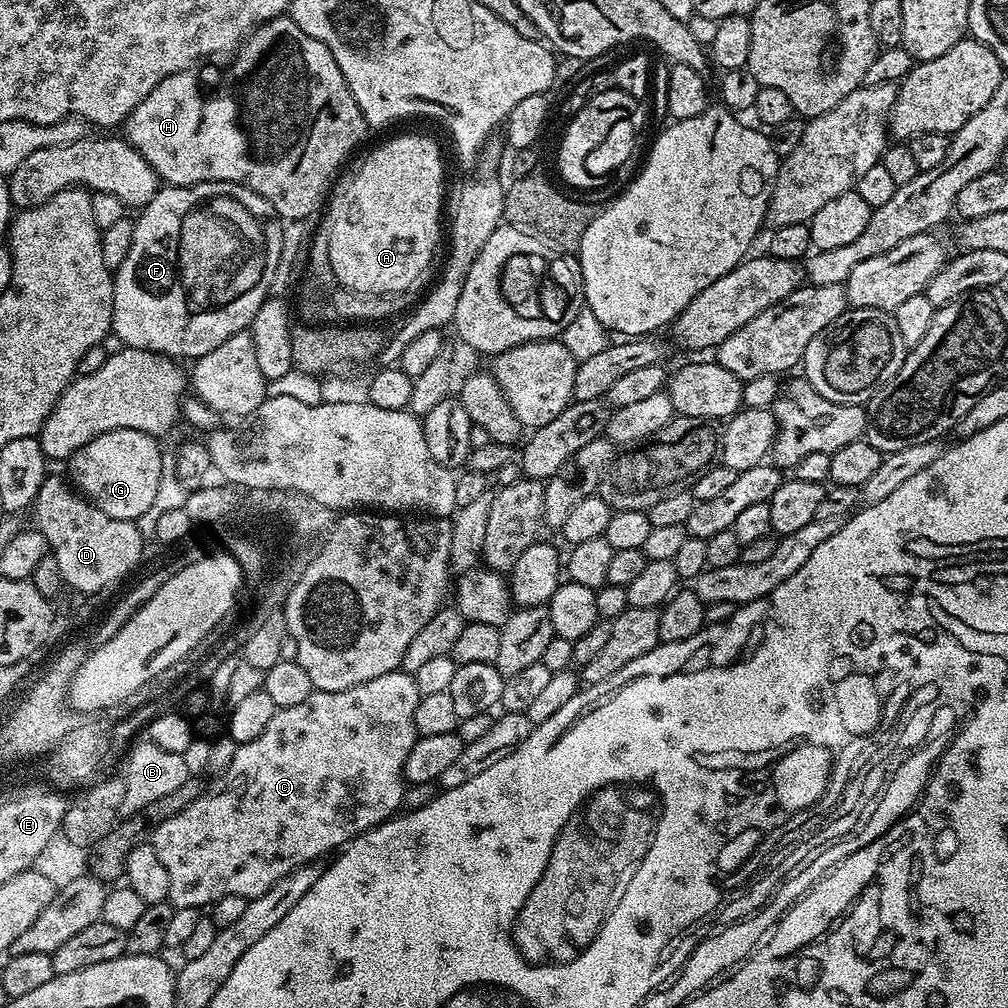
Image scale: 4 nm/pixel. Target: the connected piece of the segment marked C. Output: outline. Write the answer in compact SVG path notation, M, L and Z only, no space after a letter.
M397 670L390 674L382 674L382 678L370 678L370 682L362 682L358 686L350 686L346 690L334 690L333 692L314 690L310 694L310 698L306 698L306 702L302 702L299 706L277 708L274 718L270 718L266 730L262 730L262 734L258 734L258 738L254 738L254 742L246 742L235 749L236 753L233 754L228 769L212 785L209 783L194 803L155 825L157 828L150 836L150 843L154 846L154 850L158 850L158 858L162 862L162 866L166 866L166 874L170 877L170 894L167 903L175 909L198 908L204 910L218 898L226 898L226 894L242 894L249 898L261 896L266 894L266 890L270 890L270 886L274 886L274 882L278 882L296 868L319 861L319 856L324 856L327 852L335 853L337 850L343 849L345 845L368 831L369 828L375 828L376 825L391 820L401 811L406 800L404 763L418 739L414 712L418 710L420 697L415 675L411 672Z

